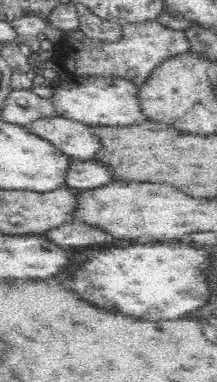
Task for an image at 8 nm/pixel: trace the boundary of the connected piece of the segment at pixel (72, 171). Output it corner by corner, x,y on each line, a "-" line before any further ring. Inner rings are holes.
72,160
72,164
64,175
62,185
72,191
97,188
113,180
108,173
106,167
101,167
95,161

